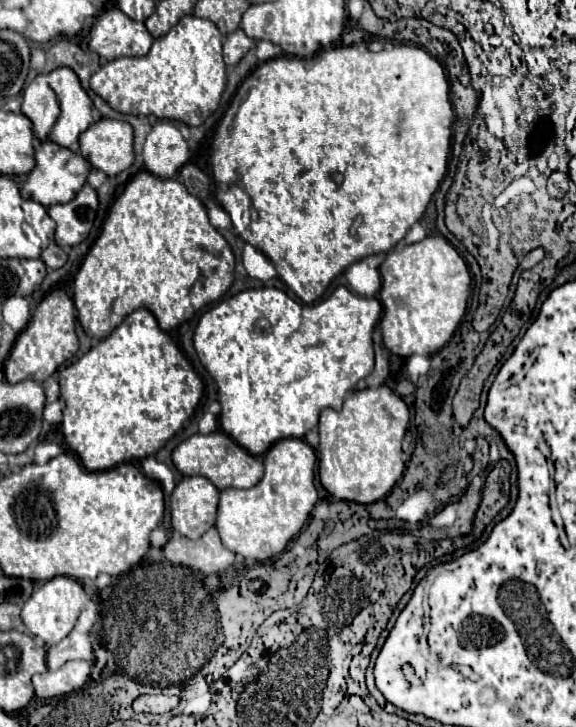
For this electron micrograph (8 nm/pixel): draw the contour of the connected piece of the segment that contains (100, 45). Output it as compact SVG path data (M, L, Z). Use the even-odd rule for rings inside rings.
M117 7L103 11L89 35L89 49L99 53L105 61L145 55L151 49L151 43L153 37L145 23L129 19Z

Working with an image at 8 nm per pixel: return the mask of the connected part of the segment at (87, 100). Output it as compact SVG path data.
M57 67L47 75L37 75L23 91L21 111L31 119L35 137L39 141L59 143L75 153L79 153L79 135L93 123L91 109L93 101L71 67Z

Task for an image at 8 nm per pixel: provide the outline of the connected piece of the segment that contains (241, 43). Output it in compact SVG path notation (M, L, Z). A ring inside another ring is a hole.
M237 29L229 35L225 35L223 39L223 57L225 57L225 63L227 65L237 65L241 61L241 57L253 47L253 39L249 39L245 35L243 29Z

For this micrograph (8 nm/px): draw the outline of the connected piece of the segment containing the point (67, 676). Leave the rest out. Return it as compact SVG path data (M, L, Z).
M75 661L75 663L65 663L59 671L47 671L43 675L35 675L33 677L35 695L49 699L49 697L73 693L87 683L89 673L91 673L89 663Z

